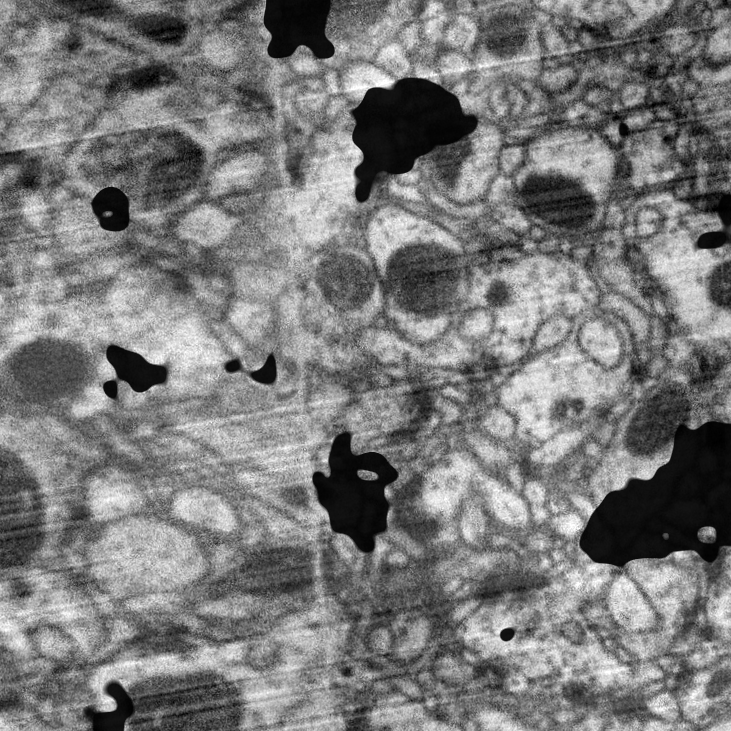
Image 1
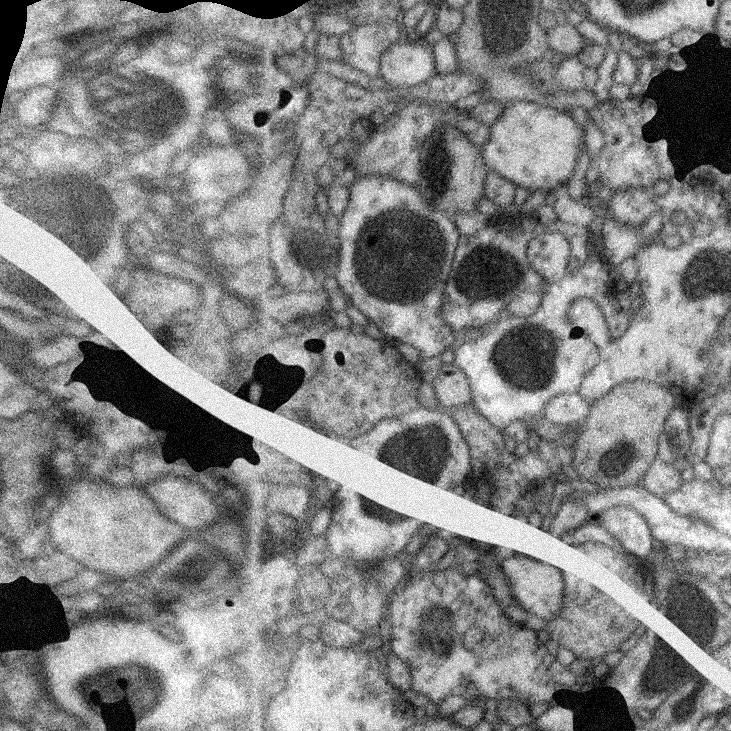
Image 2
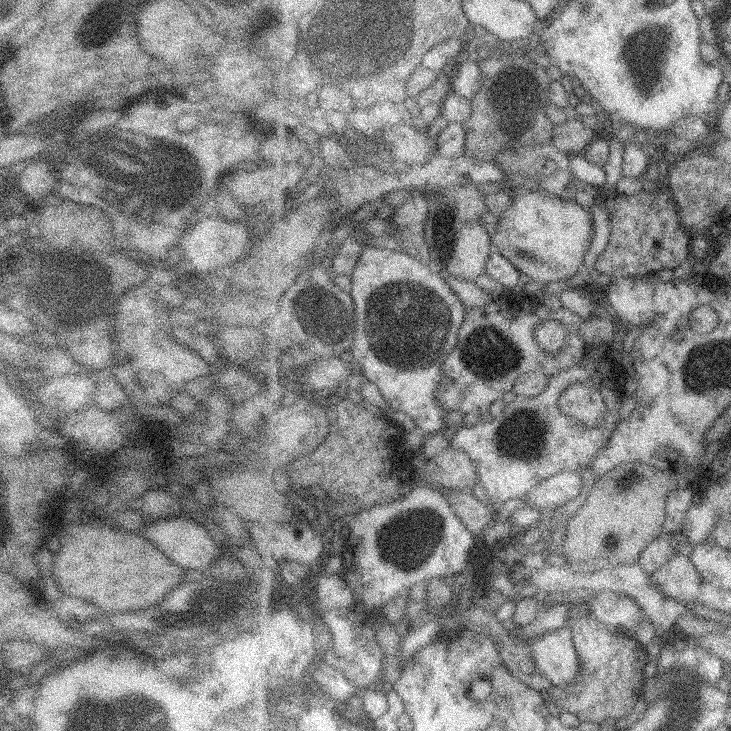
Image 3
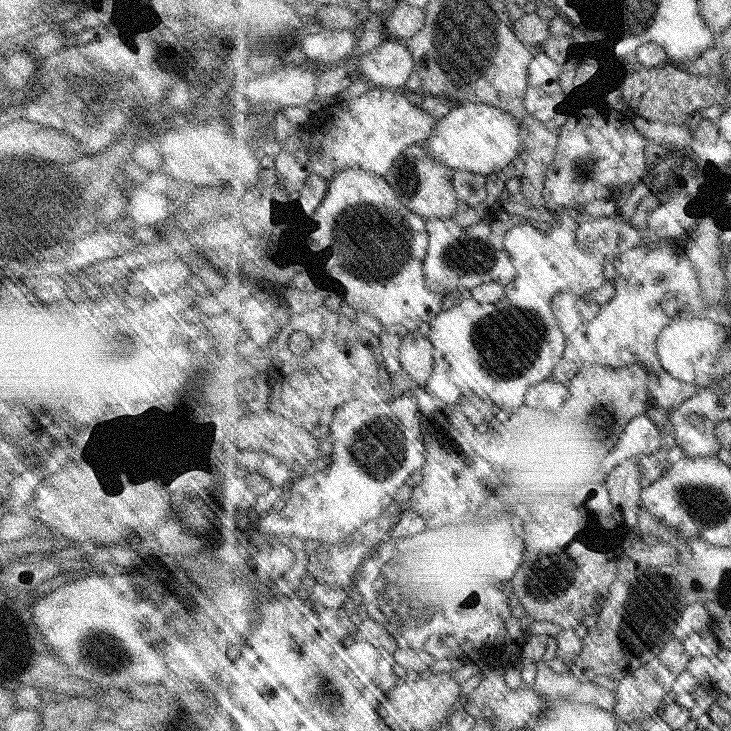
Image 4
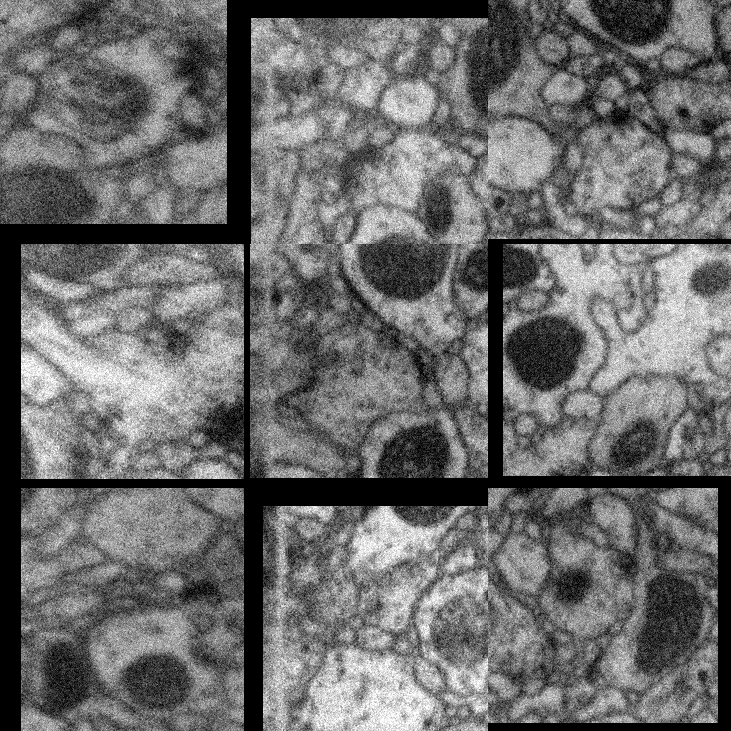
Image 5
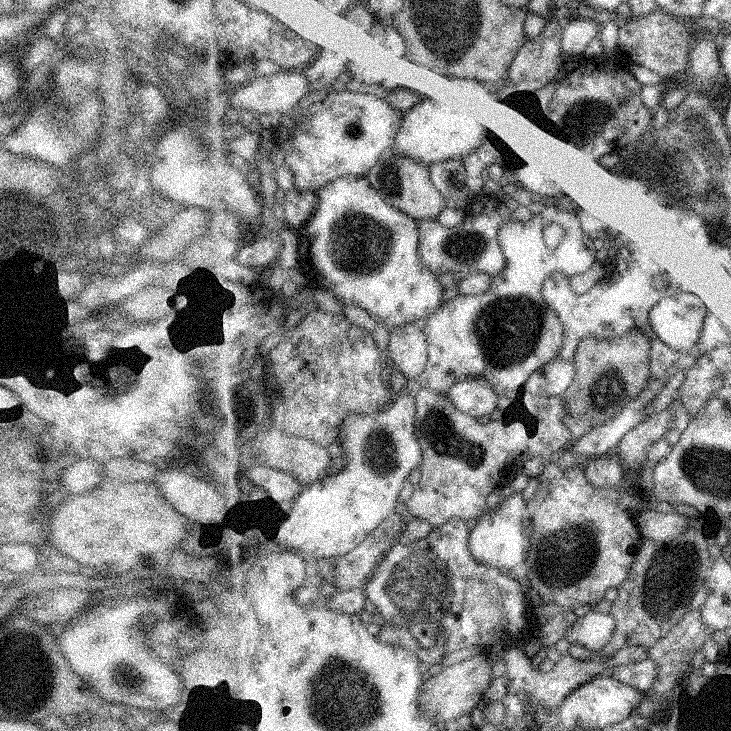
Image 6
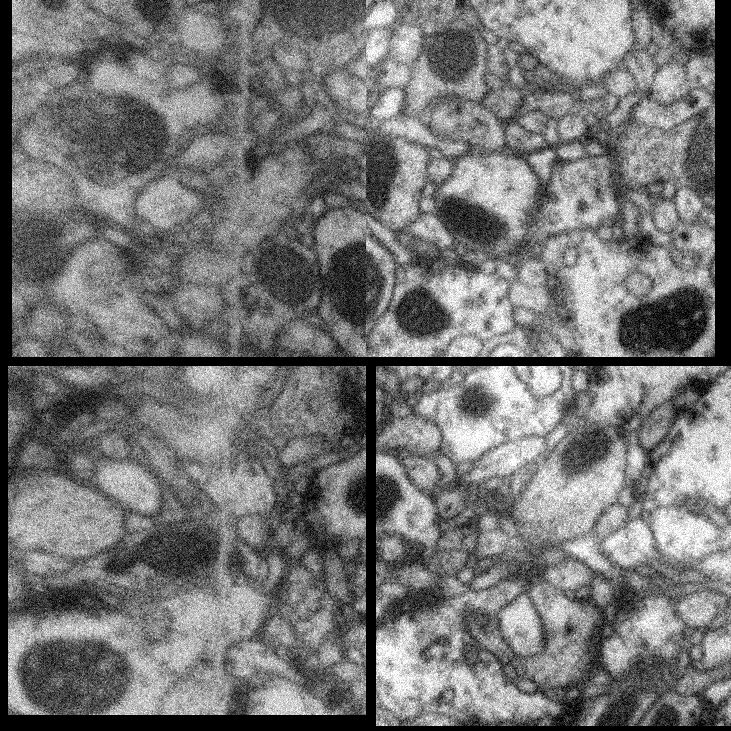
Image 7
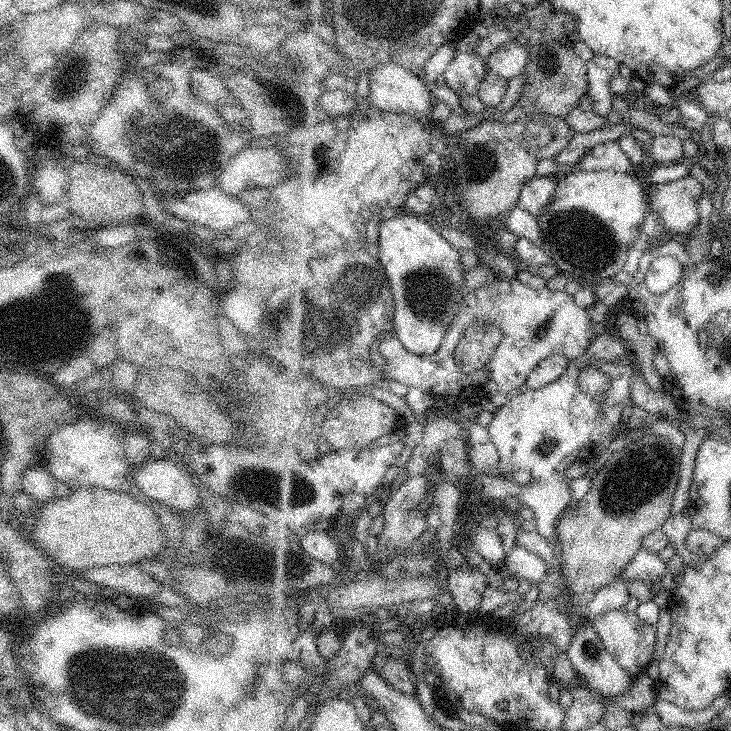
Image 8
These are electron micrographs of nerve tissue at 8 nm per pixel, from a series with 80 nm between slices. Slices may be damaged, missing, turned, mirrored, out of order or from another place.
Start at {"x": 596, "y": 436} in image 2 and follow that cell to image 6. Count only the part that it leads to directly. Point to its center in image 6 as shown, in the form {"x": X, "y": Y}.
{"x": 611, "y": 373}

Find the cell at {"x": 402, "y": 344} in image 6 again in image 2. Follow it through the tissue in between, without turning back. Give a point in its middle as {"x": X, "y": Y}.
{"x": 452, "y": 390}

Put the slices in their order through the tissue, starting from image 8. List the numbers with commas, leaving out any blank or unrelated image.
8, 1, 7, 3, 2, 5, 4, 6

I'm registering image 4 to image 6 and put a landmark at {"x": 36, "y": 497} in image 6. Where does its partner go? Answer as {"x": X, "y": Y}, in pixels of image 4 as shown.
{"x": 30, "y": 470}

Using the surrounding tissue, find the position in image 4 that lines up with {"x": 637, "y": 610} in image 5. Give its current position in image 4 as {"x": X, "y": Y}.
{"x": 615, "y": 602}

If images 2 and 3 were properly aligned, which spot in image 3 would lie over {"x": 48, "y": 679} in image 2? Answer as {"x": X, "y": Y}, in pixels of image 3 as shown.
{"x": 56, "y": 717}

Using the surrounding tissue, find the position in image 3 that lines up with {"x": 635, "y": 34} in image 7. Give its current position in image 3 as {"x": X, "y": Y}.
{"x": 700, "y": 72}

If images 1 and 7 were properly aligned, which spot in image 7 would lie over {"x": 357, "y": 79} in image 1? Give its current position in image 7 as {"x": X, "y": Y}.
{"x": 327, "y": 76}

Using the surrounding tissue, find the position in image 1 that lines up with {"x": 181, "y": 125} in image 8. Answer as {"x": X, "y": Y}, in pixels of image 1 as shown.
{"x": 152, "y": 147}

